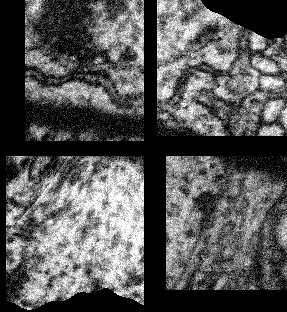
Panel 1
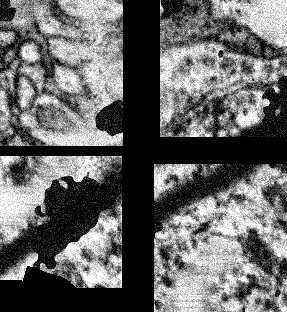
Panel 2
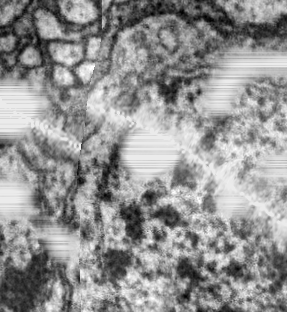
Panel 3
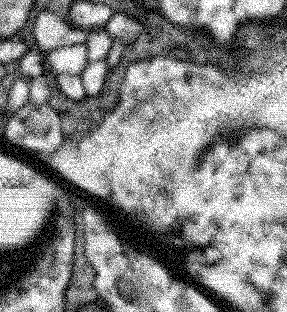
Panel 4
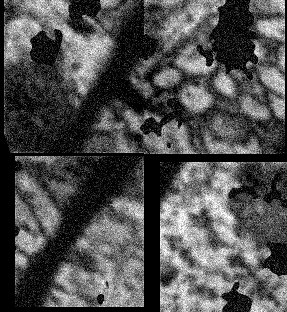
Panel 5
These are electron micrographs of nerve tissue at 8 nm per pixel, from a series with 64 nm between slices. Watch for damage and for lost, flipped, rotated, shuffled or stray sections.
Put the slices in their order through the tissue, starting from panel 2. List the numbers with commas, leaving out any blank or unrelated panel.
2, 3, 1, 4, 5

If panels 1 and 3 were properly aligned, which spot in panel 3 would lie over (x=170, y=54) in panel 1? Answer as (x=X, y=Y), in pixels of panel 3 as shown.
(x=28, y=169)

